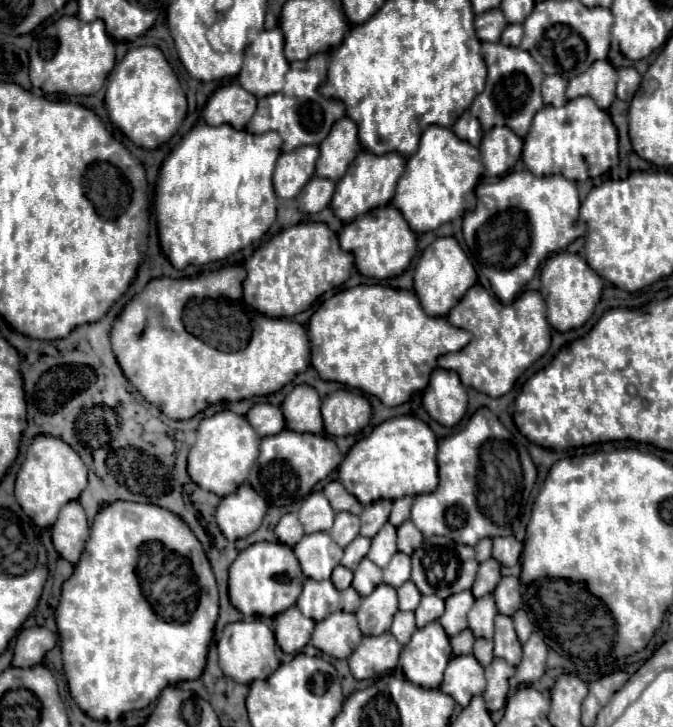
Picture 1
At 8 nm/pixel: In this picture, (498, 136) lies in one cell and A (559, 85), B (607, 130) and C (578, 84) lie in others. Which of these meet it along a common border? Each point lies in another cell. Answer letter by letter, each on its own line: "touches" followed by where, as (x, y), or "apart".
A: apart
B: touches (522, 148)
C: apart

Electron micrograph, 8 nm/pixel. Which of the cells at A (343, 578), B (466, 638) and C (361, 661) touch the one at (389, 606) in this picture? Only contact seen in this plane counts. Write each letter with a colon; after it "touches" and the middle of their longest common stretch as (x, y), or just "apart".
A: apart
B: apart
C: touches (375, 634)

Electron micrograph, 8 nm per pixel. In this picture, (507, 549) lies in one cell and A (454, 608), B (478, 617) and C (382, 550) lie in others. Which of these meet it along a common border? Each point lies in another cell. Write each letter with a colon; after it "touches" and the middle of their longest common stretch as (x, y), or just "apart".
A: apart
B: apart
C: apart

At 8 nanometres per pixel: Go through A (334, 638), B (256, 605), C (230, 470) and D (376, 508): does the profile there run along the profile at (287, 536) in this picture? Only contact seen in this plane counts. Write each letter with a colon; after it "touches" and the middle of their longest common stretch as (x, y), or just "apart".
A: apart
B: touches (283, 543)
C: apart
D: apart

